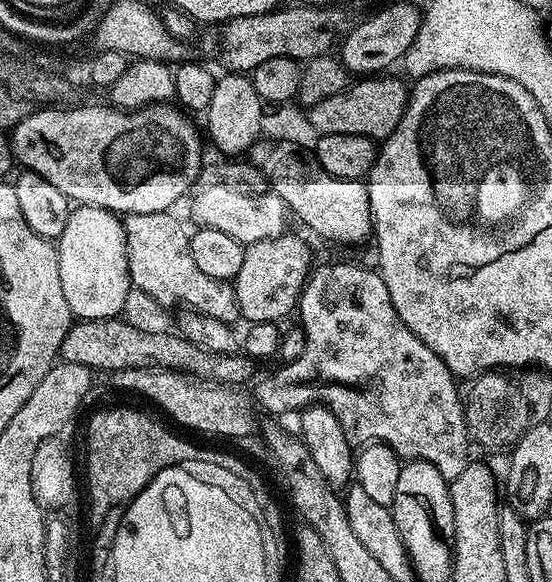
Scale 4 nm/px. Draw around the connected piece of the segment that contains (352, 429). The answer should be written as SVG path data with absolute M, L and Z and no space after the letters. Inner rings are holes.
M335 262L332 266L316 265L307 276L305 306L306 302L308 314L307 322L305 321L307 332L305 352L297 360L280 365L278 367L280 370L272 378L265 379L256 390L253 390L258 405L260 407L263 405L271 414L287 414L290 410L298 412L316 404L327 406L333 412L333 416L341 420L341 428L345 428L345 440L349 440L352 448L362 448L368 444L382 444L398 454L400 459L433 464L437 472L441 472L441 476L445 479L450 480L461 476L461 472L465 472L469 461L469 455L467 455L469 437L456 375L452 374L450 368L403 323L401 316L397 316L397 308L393 308L393 300L389 300L389 288L385 288L385 280L379 275L378 269L368 269L362 264L354 266L351 262Z

